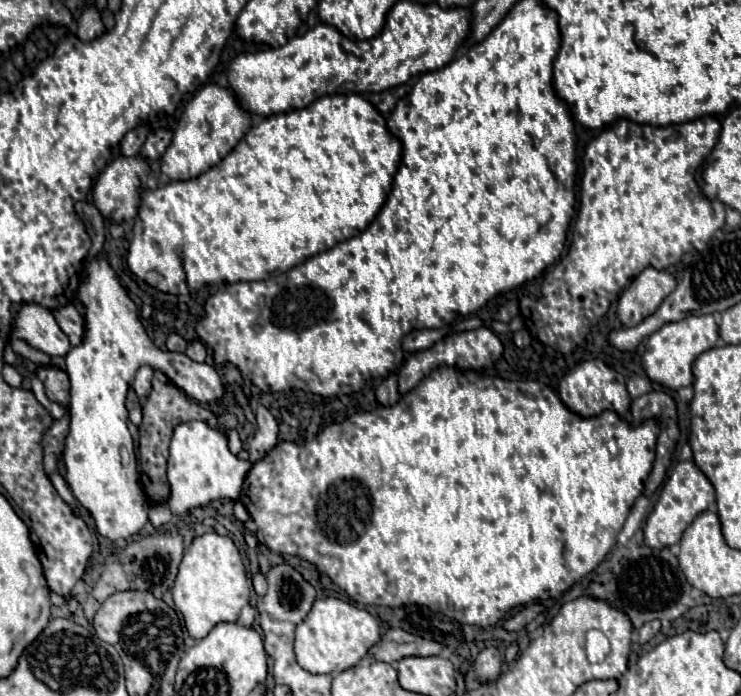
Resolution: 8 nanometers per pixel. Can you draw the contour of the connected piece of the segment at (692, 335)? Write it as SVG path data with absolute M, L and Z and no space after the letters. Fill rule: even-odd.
M691 315L691 317L685 317L683 321L667 323L647 339L645 353L643 353L643 369L651 381L661 383L667 389L677 391L681 387L687 387L695 379L691 371L693 361L703 351L709 351L711 347L715 347L717 337L719 337L719 327L713 315Z

